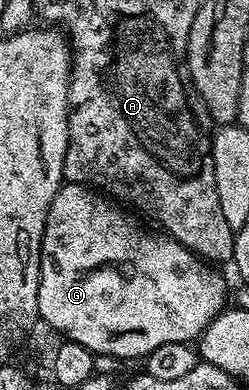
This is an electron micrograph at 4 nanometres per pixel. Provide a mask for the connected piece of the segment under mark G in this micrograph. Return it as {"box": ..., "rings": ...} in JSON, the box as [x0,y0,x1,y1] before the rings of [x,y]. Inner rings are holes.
{"box":[39,182,229,361],"rings":[[[64,182],[59,192],[53,197],[49,205],[49,213],[43,230],[43,244],[39,250],[39,317],[45,324],[48,323],[55,331],[63,334],[64,340],[85,345],[85,349],[94,351],[96,355],[107,354],[120,361],[135,359],[138,355],[147,355],[158,347],[167,347],[170,343],[194,344],[203,330],[218,317],[219,312],[224,310],[226,301],[229,299],[229,287],[218,275],[214,266],[208,265],[198,255],[192,253],[188,247],[181,245],[176,239],[166,233],[154,235],[143,227],[138,227],[122,206],[116,205],[110,198],[104,197],[98,190],[83,186],[82,183]]]}

